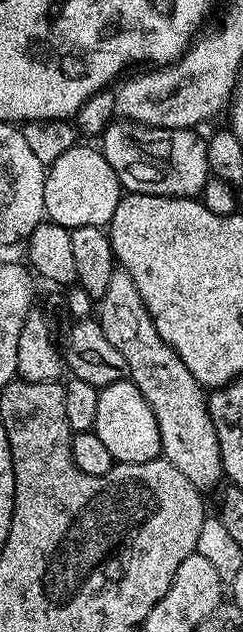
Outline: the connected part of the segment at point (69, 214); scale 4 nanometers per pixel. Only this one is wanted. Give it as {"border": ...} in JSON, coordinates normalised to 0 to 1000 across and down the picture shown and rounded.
{"border":[[[309,229],[230,255],[189,264],[181,280],[181,339],[202,348],[284,362],[305,359],[440,361],[469,343],[469,331],[486,331],[502,313],[502,297],[469,267],[453,267],[453,255],[391,231],[337,233]]]}

